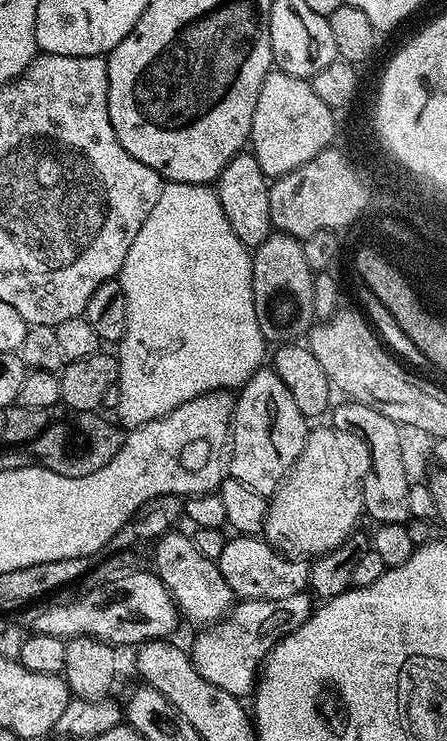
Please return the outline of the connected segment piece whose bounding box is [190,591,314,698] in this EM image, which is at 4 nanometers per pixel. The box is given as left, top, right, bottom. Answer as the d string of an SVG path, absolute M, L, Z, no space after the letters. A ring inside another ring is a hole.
M307 591L277 600L240 600L222 620L207 625L190 647L192 665L206 682L222 686L230 694L247 697L255 689L258 673L279 640L289 636L311 618L314 600Z

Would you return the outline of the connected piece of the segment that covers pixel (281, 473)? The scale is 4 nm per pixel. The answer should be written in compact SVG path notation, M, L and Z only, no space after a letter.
M261 366L234 396L230 451L226 456L227 475L258 494L271 497L302 454L309 431L309 421L302 410L298 410L290 390L286 390L274 369Z

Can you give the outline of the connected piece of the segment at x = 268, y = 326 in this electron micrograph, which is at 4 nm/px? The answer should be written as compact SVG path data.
M273 231L251 253L252 258L252 301L254 314L258 314L258 326L262 330L265 341L273 345L290 344L307 337L314 324L314 286L312 280L314 273L306 266L304 245L297 237L287 236L284 232Z

